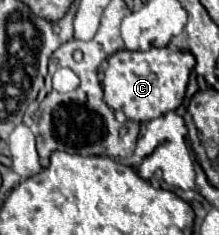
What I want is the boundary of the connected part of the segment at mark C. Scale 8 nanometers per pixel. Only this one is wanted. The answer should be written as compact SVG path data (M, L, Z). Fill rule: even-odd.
M169 46L151 48L147 52L119 50L109 56L109 66L103 72L103 94L109 108L123 112L129 120L145 122L153 120L169 110L181 106L187 90L189 74L195 66L191 52L175 52Z

